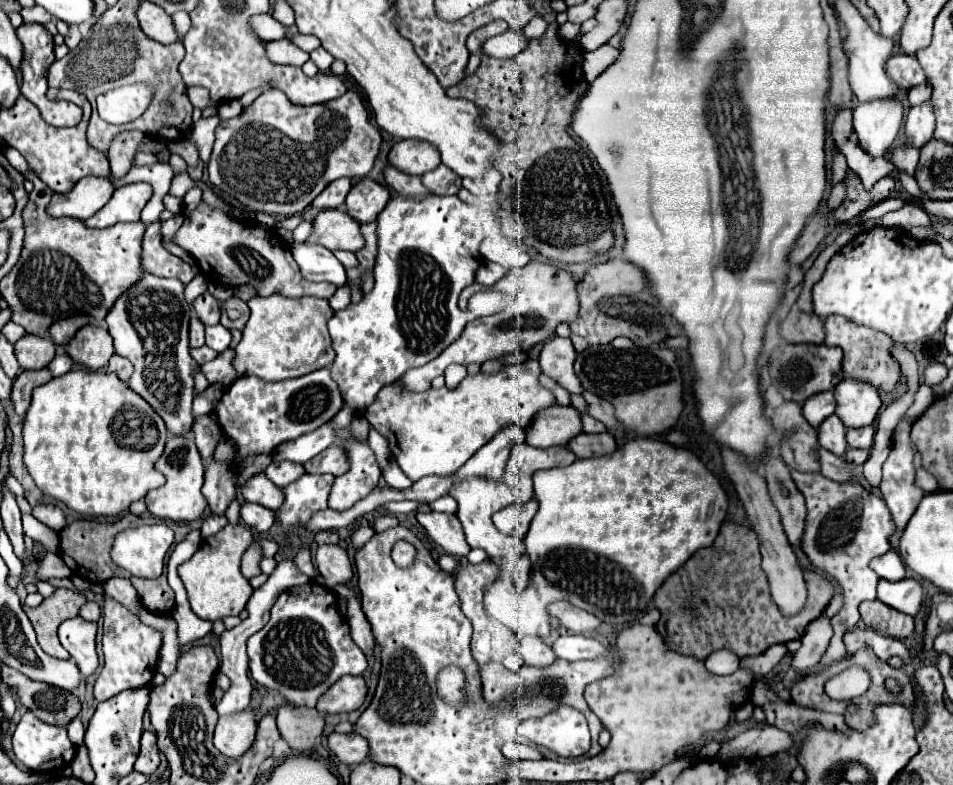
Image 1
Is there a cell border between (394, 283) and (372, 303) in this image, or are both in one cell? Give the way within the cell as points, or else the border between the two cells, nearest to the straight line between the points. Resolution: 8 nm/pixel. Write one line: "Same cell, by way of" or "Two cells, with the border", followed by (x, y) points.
Same cell, by way of (381, 289)

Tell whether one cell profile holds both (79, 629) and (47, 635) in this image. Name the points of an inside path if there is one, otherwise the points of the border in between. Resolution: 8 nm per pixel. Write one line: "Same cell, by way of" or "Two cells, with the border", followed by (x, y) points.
Two cells, with the border (70, 659), (69, 652), (63, 648), (59, 640), (58, 629), (65, 620), (79, 615)

